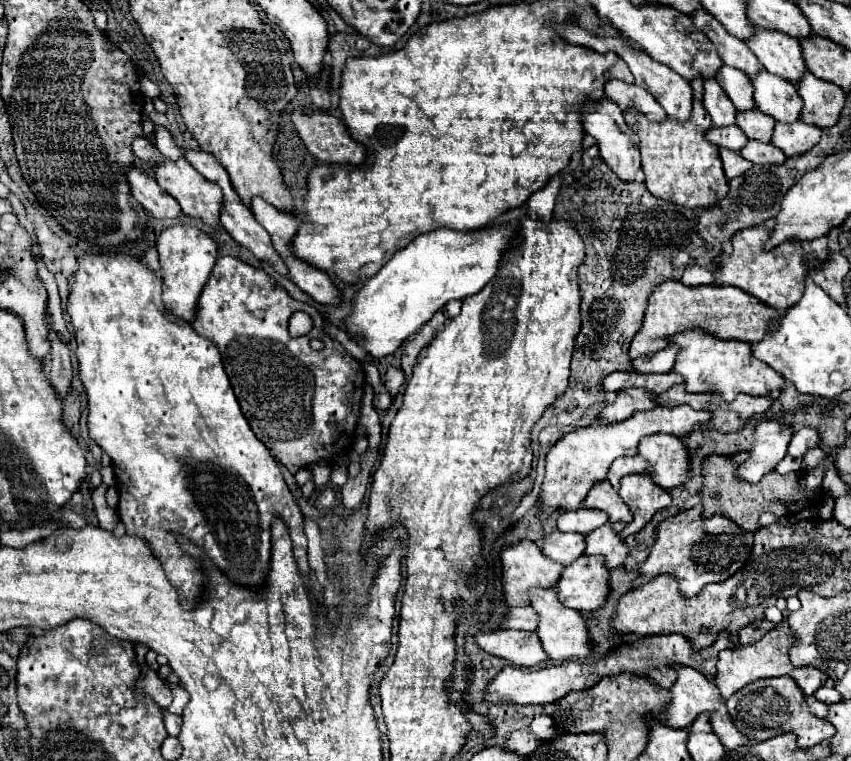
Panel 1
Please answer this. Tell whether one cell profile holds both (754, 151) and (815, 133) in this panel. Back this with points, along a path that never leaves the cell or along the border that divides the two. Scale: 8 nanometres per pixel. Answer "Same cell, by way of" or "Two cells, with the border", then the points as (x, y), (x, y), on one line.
Two cells, with the border (771, 141), (771, 144), (773, 144), (773, 146), (776, 146), (777, 148), (780, 148), (780, 151), (783, 151), (786, 157)

